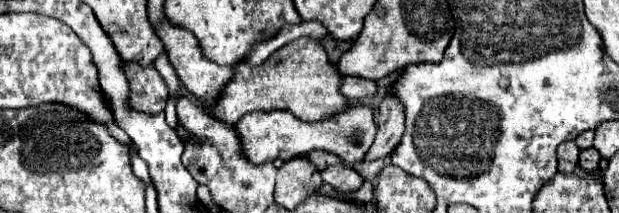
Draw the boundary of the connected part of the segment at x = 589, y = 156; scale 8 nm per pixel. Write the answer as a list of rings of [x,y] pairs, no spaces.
[[[594,147],[580,153],[580,165],[582,165],[586,171],[598,169],[598,161],[600,161],[600,153],[598,153]]]

